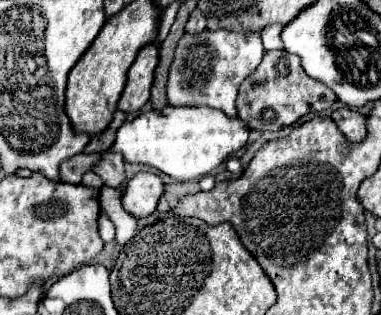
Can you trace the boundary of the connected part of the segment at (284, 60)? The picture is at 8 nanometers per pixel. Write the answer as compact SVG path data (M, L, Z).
M271 50L265 52L259 68L239 86L237 112L239 118L251 126L251 130L273 132L295 124L301 116L325 112L335 100L337 98L333 96L331 88L319 84L303 72L299 56L289 54L285 50Z

